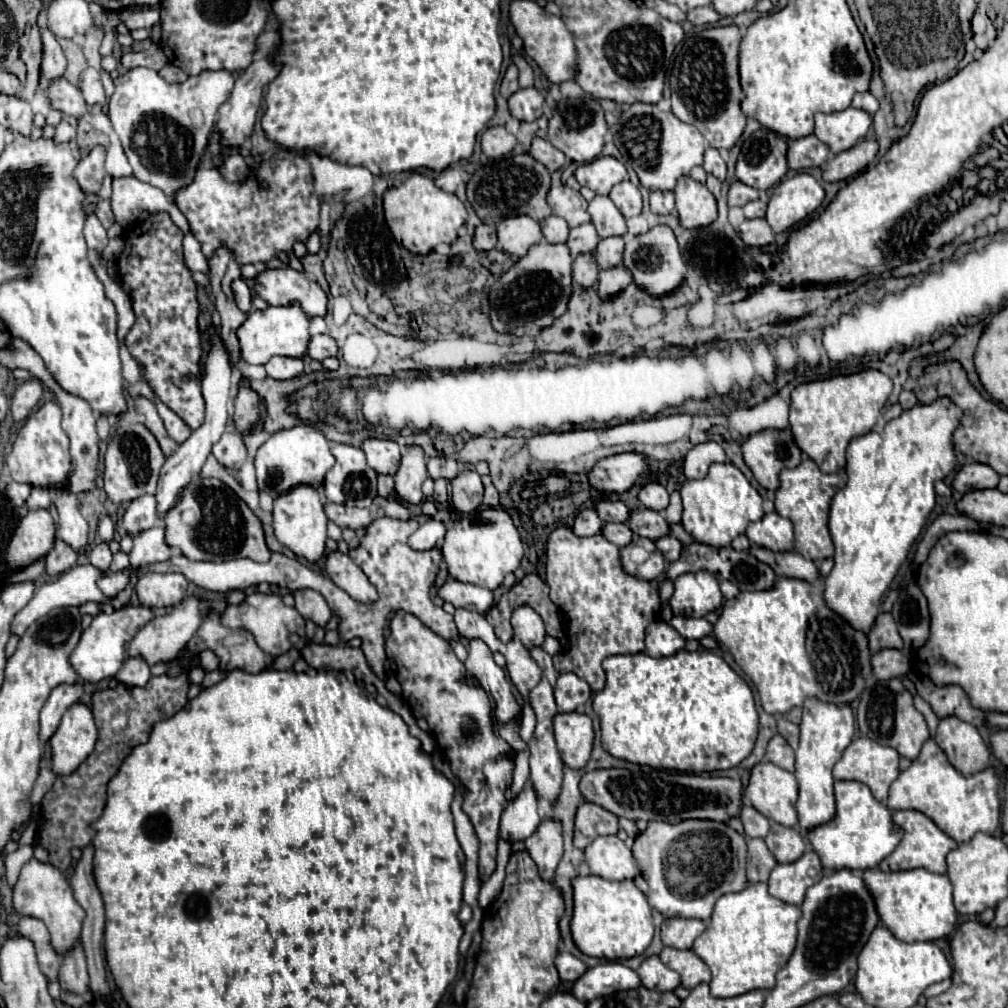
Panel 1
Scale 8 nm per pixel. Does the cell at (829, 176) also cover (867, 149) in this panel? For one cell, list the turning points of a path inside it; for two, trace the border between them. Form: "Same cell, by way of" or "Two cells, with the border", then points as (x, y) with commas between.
Same cell, by way of (835, 164)

